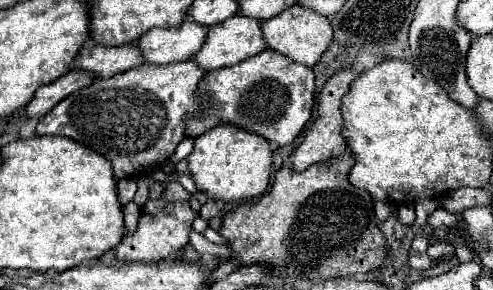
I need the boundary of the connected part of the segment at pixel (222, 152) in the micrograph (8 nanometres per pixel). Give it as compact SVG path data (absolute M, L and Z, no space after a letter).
M217 124L209 132L195 138L195 148L189 154L189 172L195 180L195 186L203 190L213 200L251 200L261 196L271 180L273 150L269 140L253 136L233 124Z

